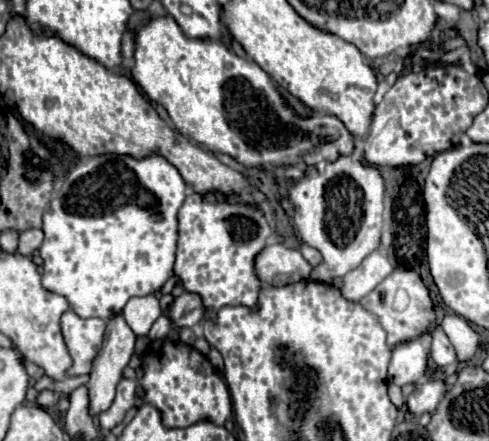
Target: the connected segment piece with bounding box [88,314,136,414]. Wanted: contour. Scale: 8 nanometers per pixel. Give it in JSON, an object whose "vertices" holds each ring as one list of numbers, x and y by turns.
{"vertices":[[116,314,114,318,108,320,108,328,104,334,104,344,100,354,94,360,92,372,90,372,90,382,88,382,88,390,90,390,90,414,100,414,102,410,106,410,116,394,116,386,122,380,122,370,128,366,130,356,134,352,134,342,136,342,136,334,130,330,130,326,126,324,122,314]]}

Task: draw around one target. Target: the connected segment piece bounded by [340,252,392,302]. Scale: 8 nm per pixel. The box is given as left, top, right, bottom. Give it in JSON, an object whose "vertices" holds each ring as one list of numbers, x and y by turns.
{"vertices":[[372,252,362,260,358,268,354,268,342,278,340,294,348,302,360,302,360,298,372,292,390,272,392,272,390,262,380,252]]}

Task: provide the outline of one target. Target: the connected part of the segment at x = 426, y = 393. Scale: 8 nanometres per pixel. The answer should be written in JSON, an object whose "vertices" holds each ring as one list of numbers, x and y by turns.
{"vertices":[[424,380,418,382,414,392,408,396,408,410,414,416,422,416,426,412,434,412,440,398,446,392,446,382,444,380]]}

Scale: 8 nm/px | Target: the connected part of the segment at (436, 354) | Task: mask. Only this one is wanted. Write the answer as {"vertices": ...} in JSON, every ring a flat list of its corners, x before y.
{"vertices":[[436,324,434,328,430,328,430,334,432,334,432,360,438,366,454,364,456,362,456,352,454,352,450,340,446,338,442,326]]}

